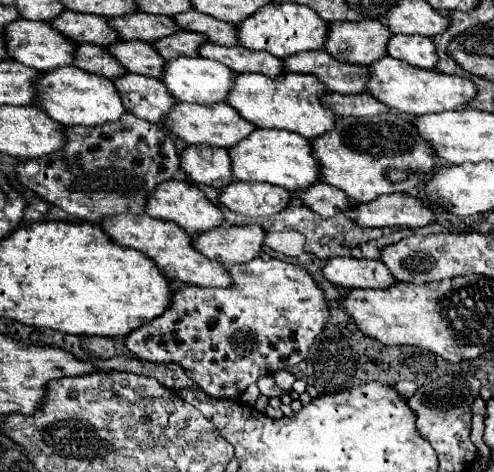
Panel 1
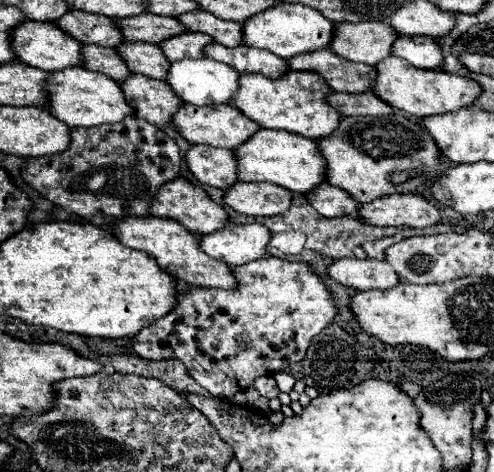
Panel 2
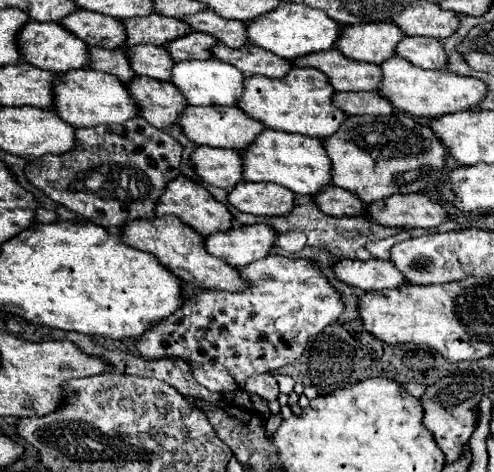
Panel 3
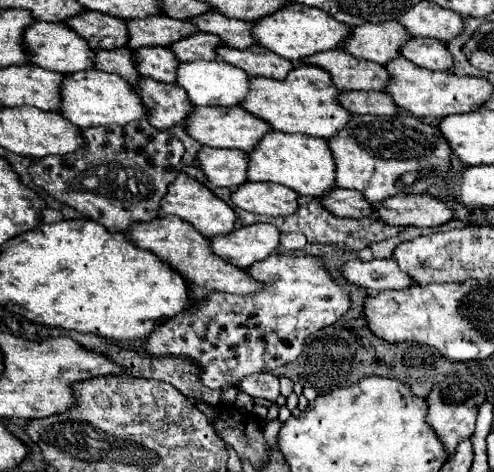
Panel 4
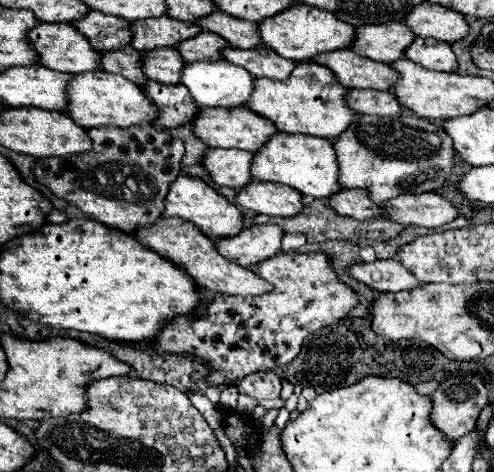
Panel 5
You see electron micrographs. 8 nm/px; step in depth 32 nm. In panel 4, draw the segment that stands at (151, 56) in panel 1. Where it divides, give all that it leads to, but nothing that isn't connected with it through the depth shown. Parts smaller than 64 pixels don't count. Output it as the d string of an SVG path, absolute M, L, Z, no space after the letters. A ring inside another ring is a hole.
M156 46L156 48L136 50L136 68L146 78L174 84L178 66L180 60L176 60L176 54L170 48Z

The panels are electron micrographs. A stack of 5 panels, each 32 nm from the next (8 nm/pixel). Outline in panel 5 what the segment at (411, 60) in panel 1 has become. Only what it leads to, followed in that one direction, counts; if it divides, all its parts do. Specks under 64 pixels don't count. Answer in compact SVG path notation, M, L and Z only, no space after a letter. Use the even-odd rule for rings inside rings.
M416 38L406 50L406 58L430 70L456 72L458 68L458 58L452 52L452 46L440 44L438 40L432 38Z

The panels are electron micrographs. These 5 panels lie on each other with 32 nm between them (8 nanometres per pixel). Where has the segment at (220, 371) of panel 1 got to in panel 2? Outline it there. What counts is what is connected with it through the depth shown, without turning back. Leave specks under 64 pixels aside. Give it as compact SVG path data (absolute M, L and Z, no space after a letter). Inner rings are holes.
M266 256L232 270L238 278L236 290L192 288L188 294L178 296L178 306L168 316L156 320L132 338L132 348L140 358L178 358L186 364L190 376L202 388L220 398L232 398L236 392L246 390L246 386L252 384L256 376L274 374L290 362L302 360L310 346L310 340L338 314L332 292L306 262L290 262L284 258Z

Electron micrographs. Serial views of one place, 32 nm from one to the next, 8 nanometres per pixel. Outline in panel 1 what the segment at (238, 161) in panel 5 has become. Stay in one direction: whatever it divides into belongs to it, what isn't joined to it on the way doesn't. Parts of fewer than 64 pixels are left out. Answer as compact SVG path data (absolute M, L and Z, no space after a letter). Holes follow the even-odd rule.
M188 146L180 154L180 160L184 172L188 172L188 176L198 184L208 184L222 190L230 182L234 182L232 160L228 158L228 150L224 148Z

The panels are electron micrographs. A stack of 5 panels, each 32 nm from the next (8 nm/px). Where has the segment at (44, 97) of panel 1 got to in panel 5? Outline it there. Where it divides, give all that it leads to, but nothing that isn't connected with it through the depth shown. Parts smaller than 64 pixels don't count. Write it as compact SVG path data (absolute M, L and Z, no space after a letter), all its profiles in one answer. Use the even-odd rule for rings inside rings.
M84 72L76 74L72 82L68 84L68 116L76 124L82 124L84 128L98 128L98 126L118 126L118 128L130 128L136 124L156 122L158 108L148 100L144 88L132 84L124 76L116 76L110 72Z

